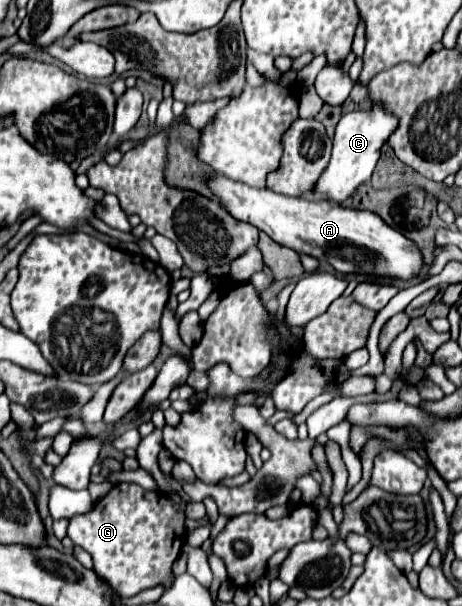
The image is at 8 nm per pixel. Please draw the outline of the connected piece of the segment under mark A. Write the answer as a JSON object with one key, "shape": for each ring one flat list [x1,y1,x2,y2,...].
{"shape":[[223,175,207,179,215,201,227,209,237,221,255,225,275,243,291,247,297,253,307,253,317,261,327,261,339,273,377,275,411,279,423,267,423,259,413,241,391,229,371,211,355,211,329,201,311,201,307,197,287,197,269,189,251,189]]}

